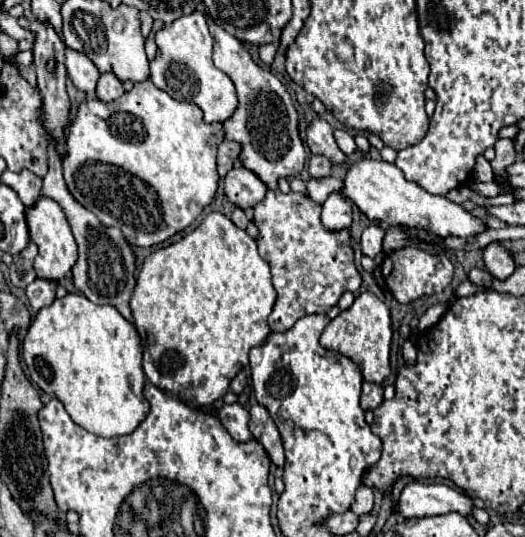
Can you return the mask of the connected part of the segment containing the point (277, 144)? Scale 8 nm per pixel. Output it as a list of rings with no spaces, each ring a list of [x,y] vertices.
[[[207,18],[207,22],[215,38],[213,62],[233,80],[239,98],[239,108],[227,122],[223,122],[225,136],[229,140],[237,140],[243,146],[243,166],[255,172],[269,188],[277,188],[279,178],[297,176],[305,164],[305,148],[297,132],[297,110],[293,106],[293,100],[281,80],[269,70],[257,66],[251,54],[235,36],[215,26],[211,18]]]

